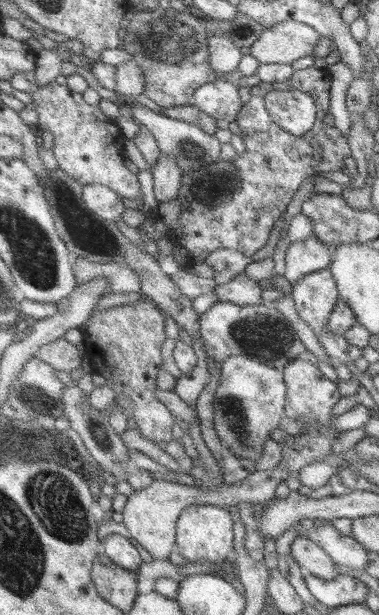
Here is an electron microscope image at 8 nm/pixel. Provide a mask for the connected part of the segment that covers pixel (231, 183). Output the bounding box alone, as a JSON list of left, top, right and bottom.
[168,66,352,268]

